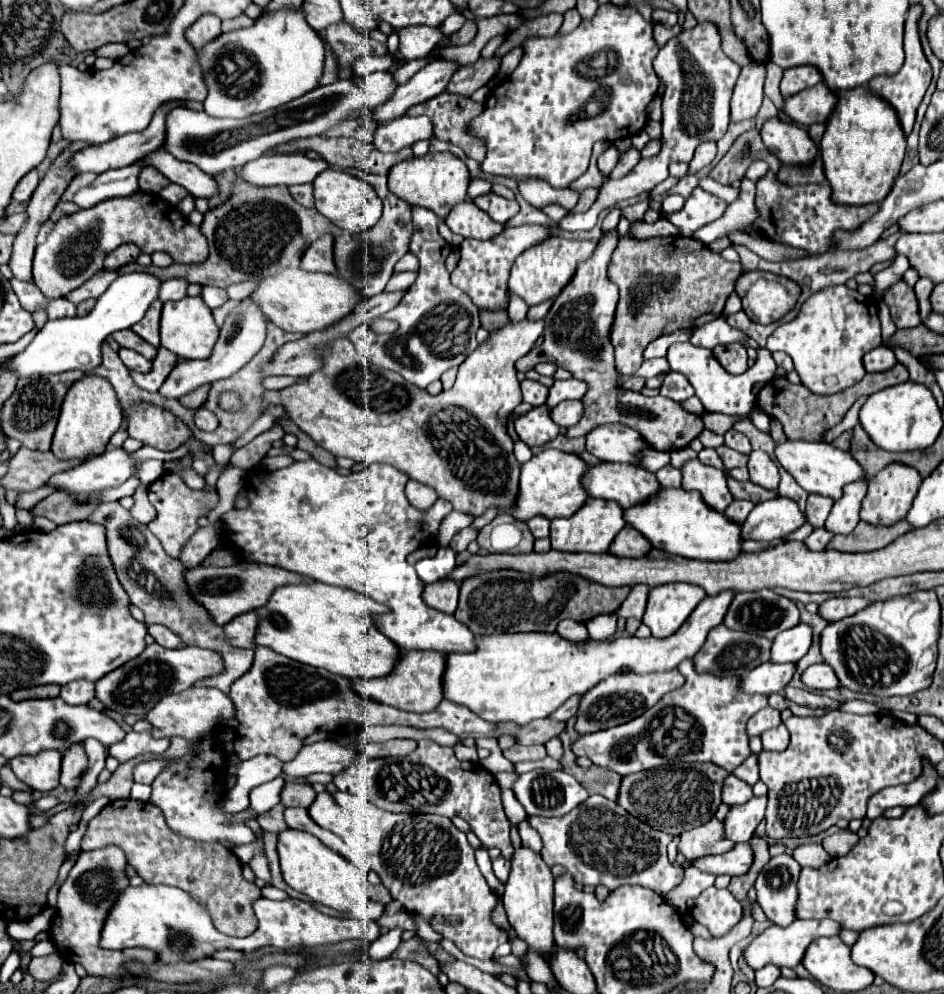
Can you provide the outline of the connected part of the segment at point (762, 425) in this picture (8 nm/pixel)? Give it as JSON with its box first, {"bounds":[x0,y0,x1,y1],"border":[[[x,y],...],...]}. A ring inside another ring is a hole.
{"bounds":[750,405,770,433],"border":[[[756,405],[750,410],[750,417],[753,424],[761,431],[770,433],[770,417],[759,410]]]}

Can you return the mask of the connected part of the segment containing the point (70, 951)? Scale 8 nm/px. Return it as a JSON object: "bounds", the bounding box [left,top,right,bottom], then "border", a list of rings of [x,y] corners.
{"bounds":[50,847,154,977],"border":[[[118,847],[80,853],[76,865],[72,867],[68,879],[64,881],[58,893],[58,911],[50,927],[52,943],[64,961],[80,963],[88,971],[88,975],[100,975],[100,977],[108,977],[114,973],[126,975],[122,965],[128,959],[138,959],[142,963],[154,961],[152,949],[134,947],[122,951],[108,951],[100,947],[100,931],[108,915],[108,909],[112,907],[116,897],[128,887],[128,877],[124,873],[124,867],[126,867],[126,857]]]}

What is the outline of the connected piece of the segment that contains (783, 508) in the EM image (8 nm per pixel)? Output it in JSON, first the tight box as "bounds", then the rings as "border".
{"bounds":[742,497,806,541],"border":[[[778,497],[754,505],[748,519],[742,523],[742,539],[774,541],[784,539],[806,521],[804,513],[792,499]]]}

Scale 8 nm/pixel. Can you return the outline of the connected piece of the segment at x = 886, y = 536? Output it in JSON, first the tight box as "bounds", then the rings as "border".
{"bounds":[826,521,912,553],"border":[[[860,521],[854,529],[854,533],[846,537],[834,537],[826,549],[842,551],[842,553],[866,553],[876,551],[886,545],[890,545],[896,537],[908,533],[912,527],[906,521],[898,521],[898,525],[892,525],[890,529],[874,529],[874,525],[866,525]]]}

